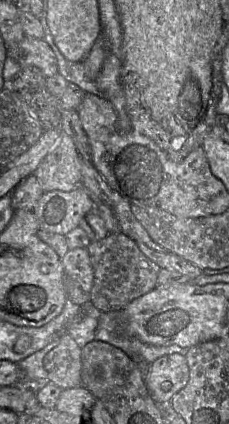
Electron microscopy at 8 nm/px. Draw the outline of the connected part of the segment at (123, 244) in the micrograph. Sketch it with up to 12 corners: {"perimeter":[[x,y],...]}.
{"perimeter":[[122,231],[92,241],[91,303],[122,311],[160,268]]}

